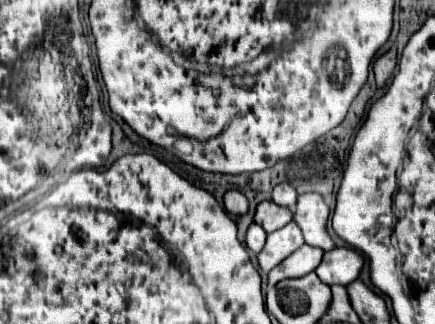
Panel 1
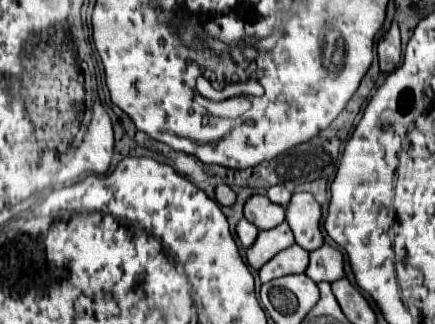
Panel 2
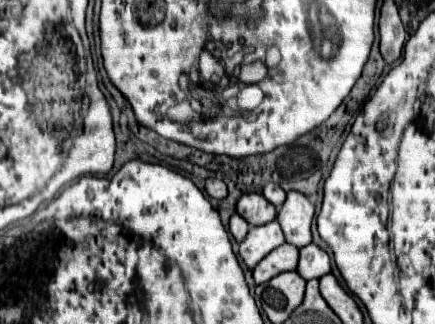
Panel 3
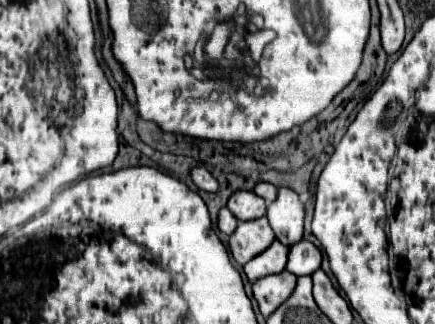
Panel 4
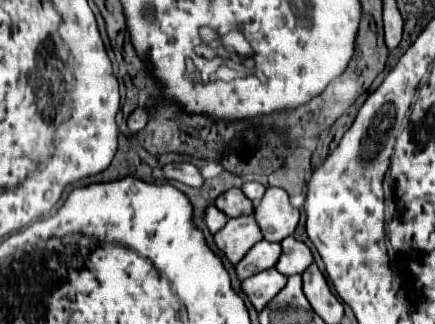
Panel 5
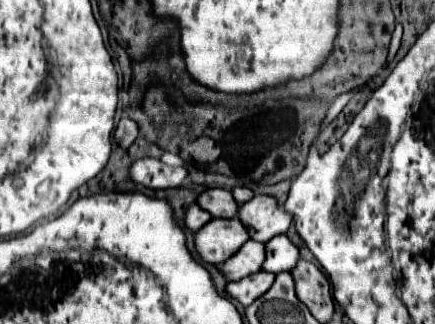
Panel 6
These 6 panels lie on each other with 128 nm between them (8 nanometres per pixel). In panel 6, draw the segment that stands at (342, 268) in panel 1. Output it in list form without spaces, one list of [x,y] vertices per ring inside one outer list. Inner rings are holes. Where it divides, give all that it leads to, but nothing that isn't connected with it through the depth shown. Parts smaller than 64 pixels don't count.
[[[280,234],[266,242],[268,260],[264,262],[264,270],[268,272],[286,272],[292,270],[300,258],[300,250],[288,240],[286,234]]]

